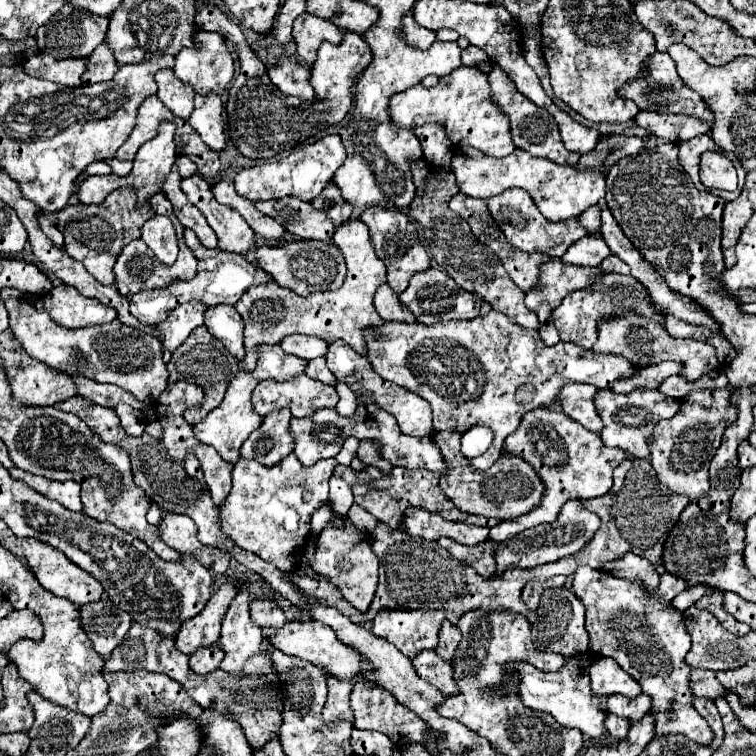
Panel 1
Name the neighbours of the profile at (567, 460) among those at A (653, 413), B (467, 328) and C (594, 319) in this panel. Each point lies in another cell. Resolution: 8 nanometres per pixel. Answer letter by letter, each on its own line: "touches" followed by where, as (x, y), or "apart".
A: touches (613, 446)
B: touches (520, 423)
C: apart

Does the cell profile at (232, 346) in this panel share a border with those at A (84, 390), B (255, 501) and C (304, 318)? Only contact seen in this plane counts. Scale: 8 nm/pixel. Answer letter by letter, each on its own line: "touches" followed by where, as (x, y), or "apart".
A: apart
B: apart
C: touches (243, 332)

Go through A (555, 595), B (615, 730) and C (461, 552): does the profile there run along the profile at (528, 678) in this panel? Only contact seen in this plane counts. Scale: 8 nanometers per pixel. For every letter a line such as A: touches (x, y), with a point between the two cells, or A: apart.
A: touches (576, 656)
B: touches (606, 727)
C: apart

